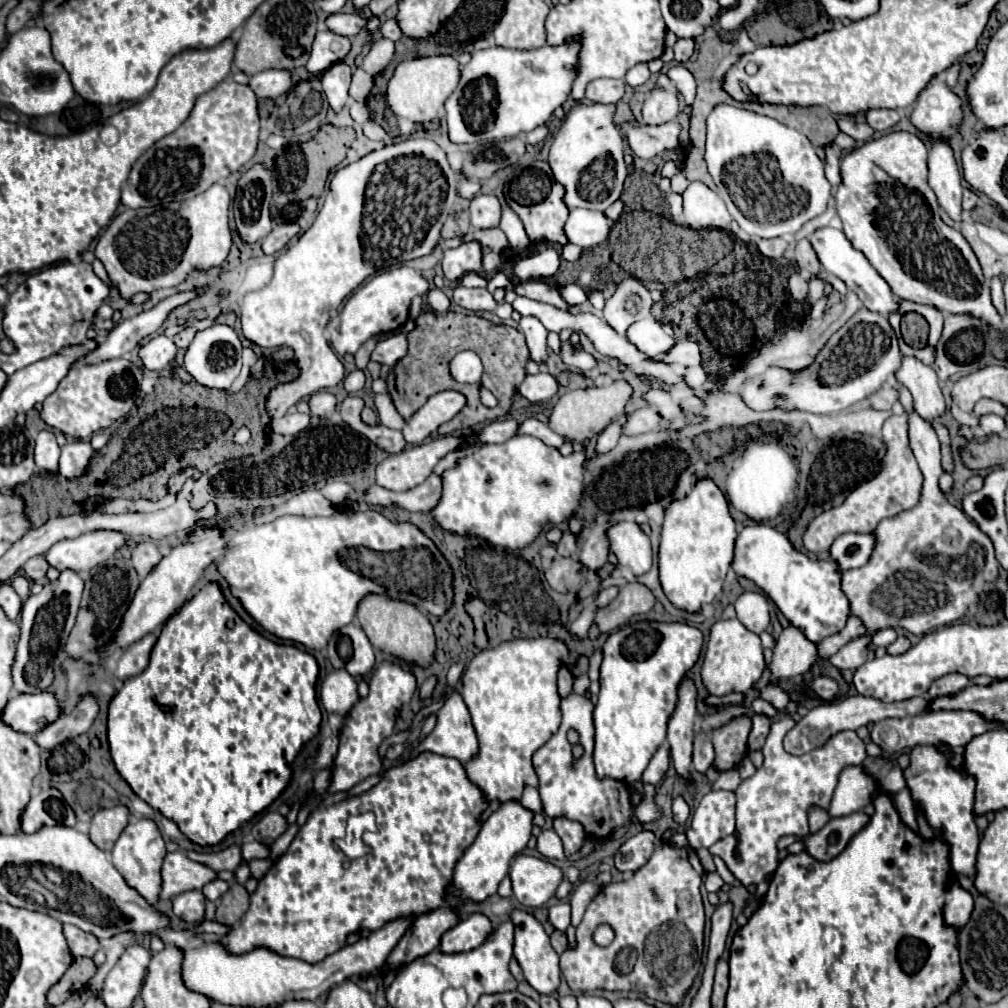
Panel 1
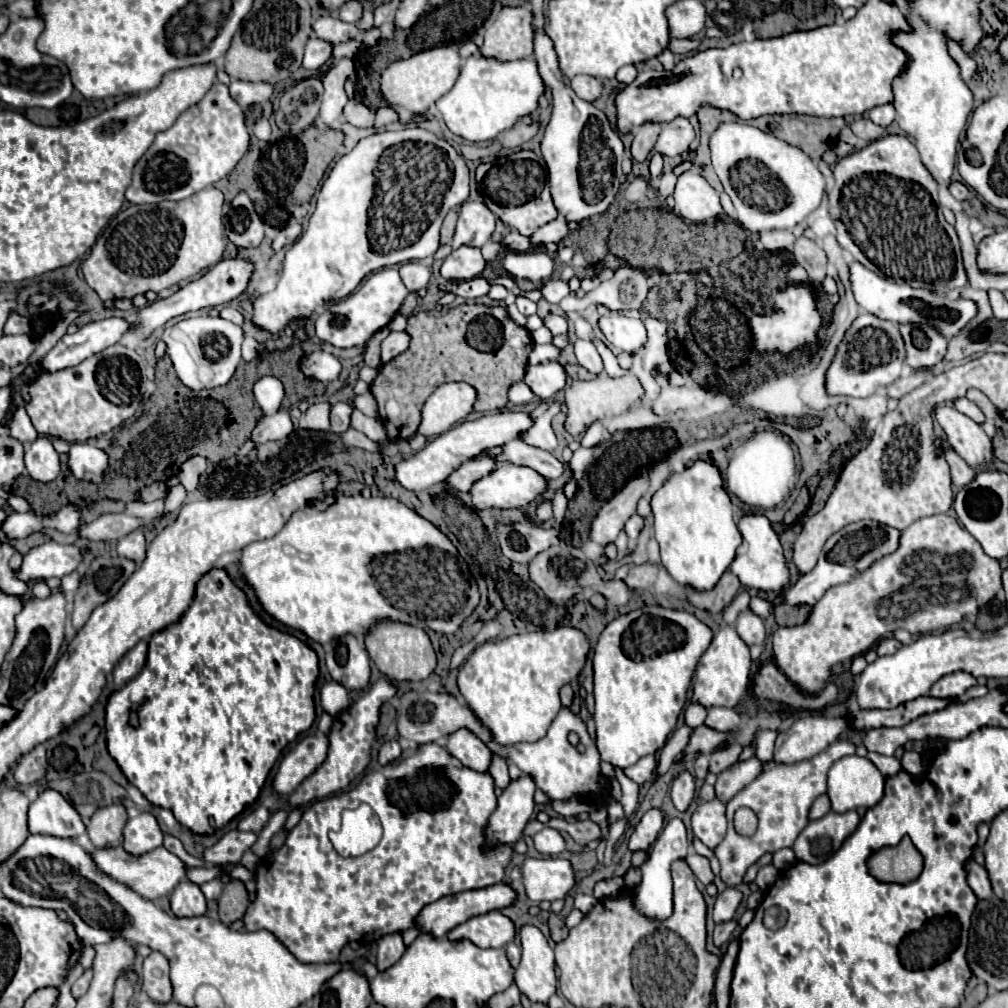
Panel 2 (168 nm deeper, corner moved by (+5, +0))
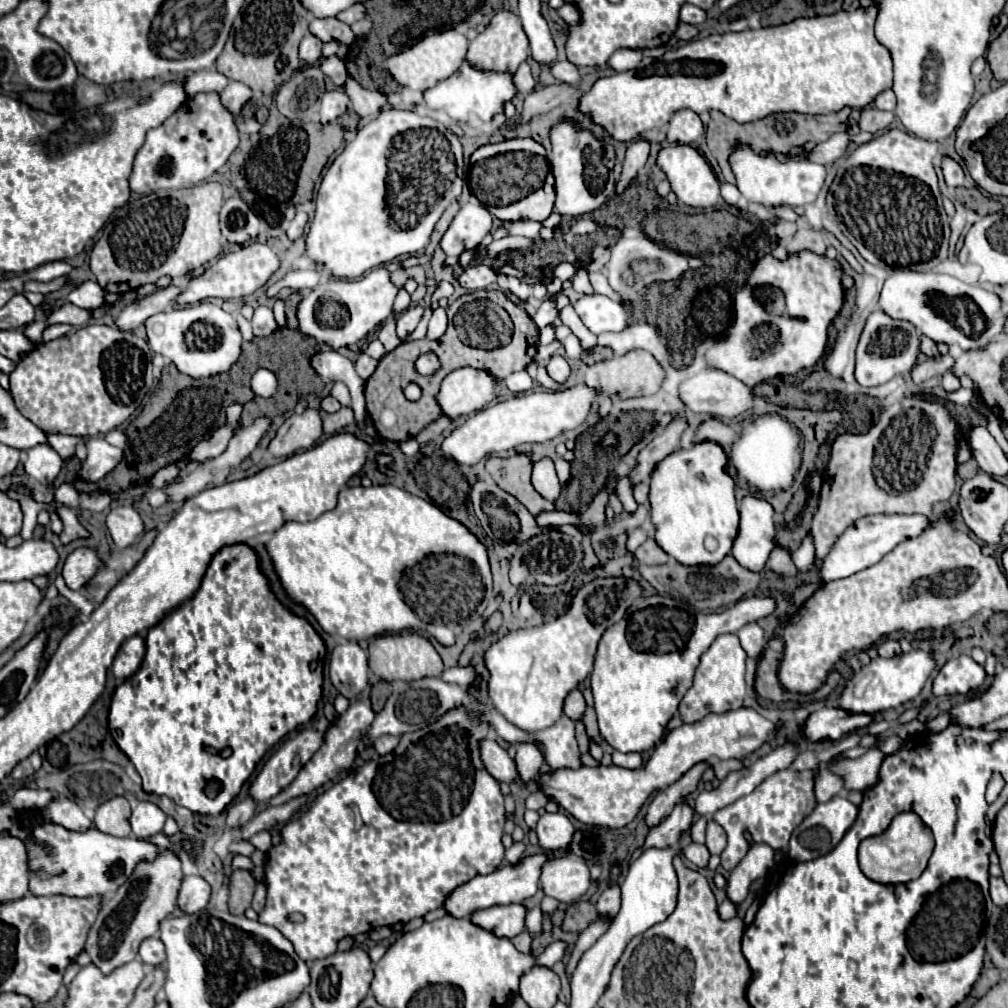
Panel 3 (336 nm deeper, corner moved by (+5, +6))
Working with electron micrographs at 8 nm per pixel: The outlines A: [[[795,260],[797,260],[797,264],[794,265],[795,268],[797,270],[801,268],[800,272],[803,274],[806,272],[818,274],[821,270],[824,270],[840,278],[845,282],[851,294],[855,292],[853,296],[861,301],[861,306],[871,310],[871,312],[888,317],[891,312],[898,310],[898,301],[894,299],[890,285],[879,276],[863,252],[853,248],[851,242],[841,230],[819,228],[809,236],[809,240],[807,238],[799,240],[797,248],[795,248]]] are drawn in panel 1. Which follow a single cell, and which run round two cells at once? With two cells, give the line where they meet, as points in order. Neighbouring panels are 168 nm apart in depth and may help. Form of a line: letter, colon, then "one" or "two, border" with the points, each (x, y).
A: two, border (809, 240), (815, 255), (821, 269)

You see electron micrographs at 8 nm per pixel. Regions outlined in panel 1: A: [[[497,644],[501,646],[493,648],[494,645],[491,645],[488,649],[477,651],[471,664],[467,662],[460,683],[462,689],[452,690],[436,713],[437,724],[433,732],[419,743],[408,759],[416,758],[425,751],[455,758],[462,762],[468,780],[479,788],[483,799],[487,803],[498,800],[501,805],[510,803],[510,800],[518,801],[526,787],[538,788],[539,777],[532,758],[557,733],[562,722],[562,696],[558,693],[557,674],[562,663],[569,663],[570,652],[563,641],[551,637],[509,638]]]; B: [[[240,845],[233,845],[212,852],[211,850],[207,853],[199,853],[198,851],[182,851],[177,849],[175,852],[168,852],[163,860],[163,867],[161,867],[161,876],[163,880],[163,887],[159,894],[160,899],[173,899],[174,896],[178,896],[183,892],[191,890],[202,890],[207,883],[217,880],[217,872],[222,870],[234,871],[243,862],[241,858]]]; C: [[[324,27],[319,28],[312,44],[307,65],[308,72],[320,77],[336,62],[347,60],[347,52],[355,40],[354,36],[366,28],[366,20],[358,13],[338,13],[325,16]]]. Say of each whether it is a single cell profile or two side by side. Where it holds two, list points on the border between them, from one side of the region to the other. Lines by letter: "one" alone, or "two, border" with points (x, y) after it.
A: two, border (460, 691), (459, 693), (469, 712), (477, 740), (477, 750), (462, 763)
B: two, border (186, 851), (185, 854), (189, 858), (199, 863), (205, 863), (217, 871)
C: two, border (323, 27), (341, 35), (346, 35), (352, 40)

